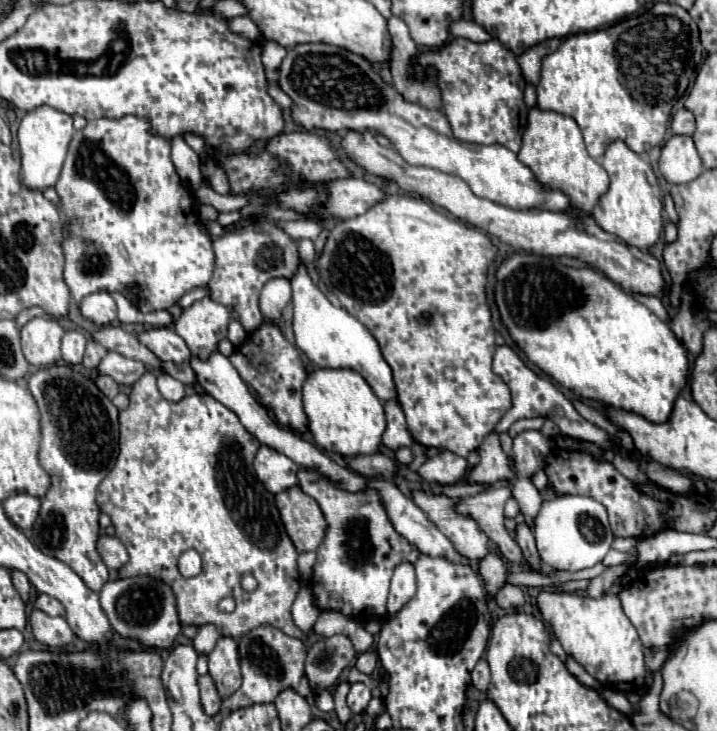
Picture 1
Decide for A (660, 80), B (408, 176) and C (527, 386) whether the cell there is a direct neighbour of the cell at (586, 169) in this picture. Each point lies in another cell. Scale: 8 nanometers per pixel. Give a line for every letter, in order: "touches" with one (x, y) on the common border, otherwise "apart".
A: touches (577, 126)
B: touches (577, 217)
C: apart

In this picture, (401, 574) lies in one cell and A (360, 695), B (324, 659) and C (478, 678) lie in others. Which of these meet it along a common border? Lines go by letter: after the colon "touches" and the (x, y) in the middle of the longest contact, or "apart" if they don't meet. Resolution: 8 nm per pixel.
A: apart
B: apart
C: apart

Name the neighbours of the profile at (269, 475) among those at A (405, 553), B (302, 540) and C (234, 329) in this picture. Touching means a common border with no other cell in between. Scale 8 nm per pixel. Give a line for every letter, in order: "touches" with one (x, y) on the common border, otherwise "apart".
A: touches (297, 475)
B: touches (286, 488)
C: apart

